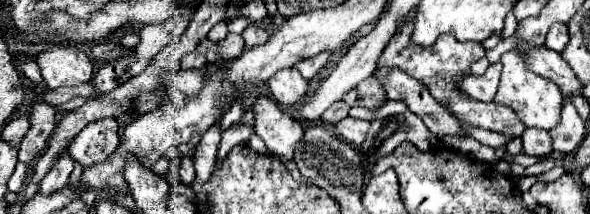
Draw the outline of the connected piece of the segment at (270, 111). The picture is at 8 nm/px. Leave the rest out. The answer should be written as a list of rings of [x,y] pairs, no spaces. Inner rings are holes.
[[[258,96],[254,106],[254,128],[256,134],[264,140],[268,150],[276,152],[280,162],[292,160],[292,146],[300,142],[304,128],[290,114],[282,112],[278,104],[268,96]]]

